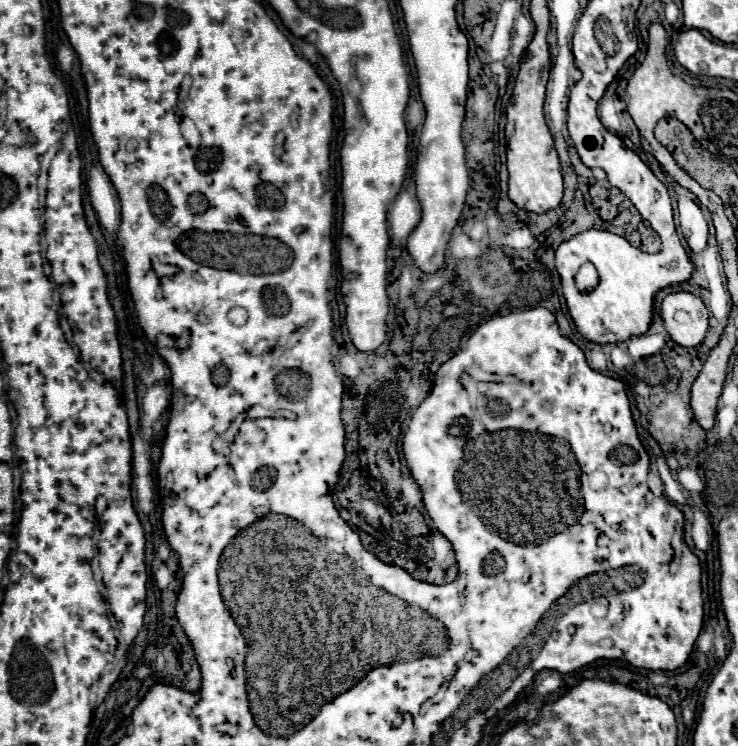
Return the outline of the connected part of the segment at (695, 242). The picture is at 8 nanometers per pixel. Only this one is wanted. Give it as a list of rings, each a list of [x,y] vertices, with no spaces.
[[[690,198],[678,200],[678,212],[680,212],[680,228],[688,242],[688,246],[694,252],[700,252],[706,248],[708,242],[708,222],[700,210],[700,206]]]

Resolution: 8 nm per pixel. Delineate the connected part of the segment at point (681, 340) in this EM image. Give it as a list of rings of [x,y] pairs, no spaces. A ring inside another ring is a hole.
[[[690,292],[668,294],[662,300],[662,318],[672,340],[686,348],[698,346],[708,330],[708,308]]]

